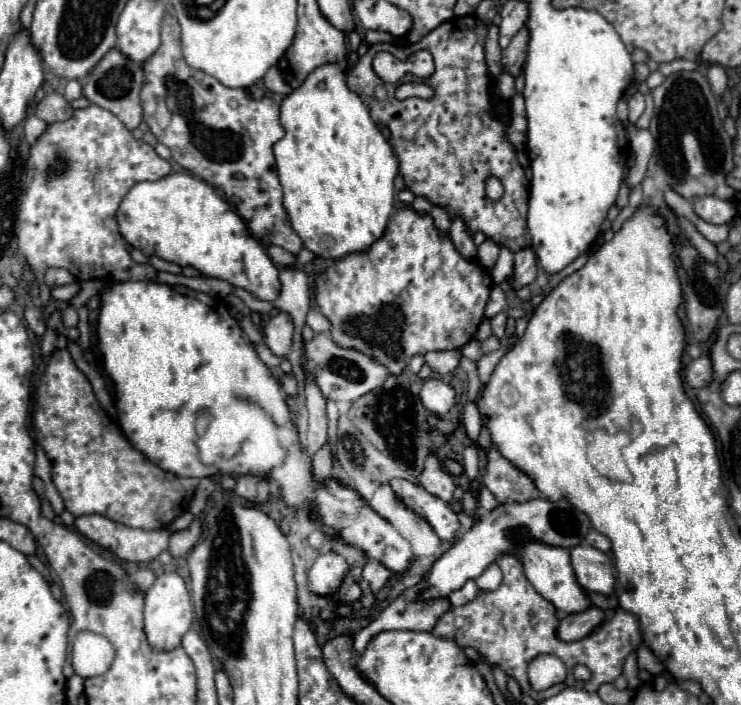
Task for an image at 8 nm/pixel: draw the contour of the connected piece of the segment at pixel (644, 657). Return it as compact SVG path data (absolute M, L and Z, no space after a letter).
M640 645L636 653L638 653L638 669L646 669L648 673L654 673L654 675L664 671L664 665L654 657L654 653L648 647Z

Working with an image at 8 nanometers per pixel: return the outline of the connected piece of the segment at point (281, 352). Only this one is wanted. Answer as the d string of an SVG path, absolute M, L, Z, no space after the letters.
M278 313L270 317L270 321L264 325L264 343L270 347L270 351L278 357L286 357L292 343L292 321L286 313Z

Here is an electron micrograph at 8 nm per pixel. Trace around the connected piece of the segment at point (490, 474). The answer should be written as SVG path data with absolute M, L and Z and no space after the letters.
M494 443L488 449L488 471L484 477L484 485L488 485L488 489L500 503L530 501L542 497L532 477L506 461L506 457L502 457Z

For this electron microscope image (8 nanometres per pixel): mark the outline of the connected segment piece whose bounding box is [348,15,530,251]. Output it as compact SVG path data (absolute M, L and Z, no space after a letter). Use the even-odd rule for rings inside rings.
M466 15L442 23L414 45L372 45L368 53L360 57L356 67L348 71L348 87L368 105L374 123L390 129L390 145L398 157L400 175L414 195L422 195L436 205L448 207L450 215L462 215L470 233L482 231L496 243L518 251L530 245L530 233L526 225L530 185L516 159L514 147L504 137L504 129L508 125L508 107L500 105L494 109L490 103L488 85L492 85L492 81L484 61L484 39L486 25L476 15ZM418 49L428 49L434 55L436 71L428 79L418 79L412 73L406 73L402 81L424 81L434 89L434 97L428 101L418 97L398 101L394 97L396 85L384 83L388 97L386 101L378 101L374 97L374 87L382 85L382 79L372 69L374 53L392 51L394 57L406 61L406 57ZM474 119L480 119L482 123L476 133L470 127ZM488 177L500 177L506 191L500 201L492 201L486 195Z

